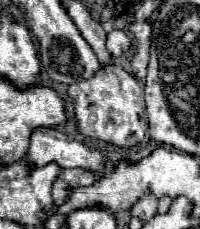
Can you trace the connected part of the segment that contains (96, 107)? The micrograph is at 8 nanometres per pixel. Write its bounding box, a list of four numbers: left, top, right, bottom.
[67,64,147,148]

